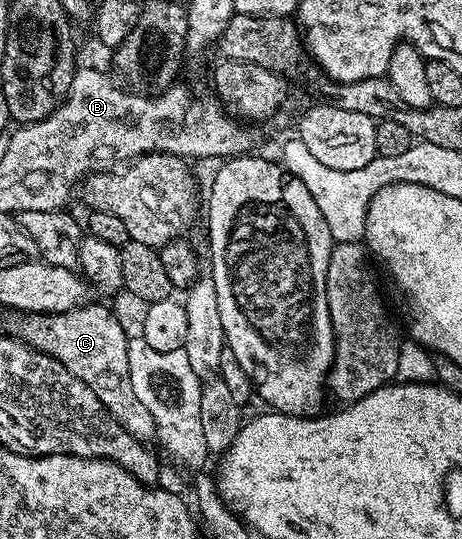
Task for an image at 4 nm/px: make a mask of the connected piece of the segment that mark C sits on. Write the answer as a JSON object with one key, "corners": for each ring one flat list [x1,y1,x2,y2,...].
{"corners":[[85,302,64,314,25,314,20,318,17,334,22,341,34,350,51,356,83,384,87,384,91,392,99,397,110,418,140,443,147,444,149,440,156,439,154,416,138,399,130,382,127,357,129,334,107,307]]}

